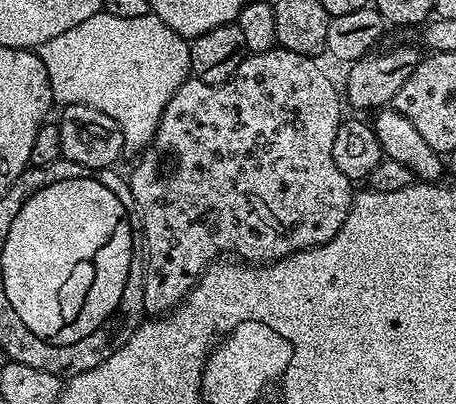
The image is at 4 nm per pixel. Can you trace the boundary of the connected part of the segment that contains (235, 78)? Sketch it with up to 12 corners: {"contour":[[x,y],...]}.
{"contour":[[308,55],[188,79],[128,173],[144,310],[328,243],[355,190]]}

